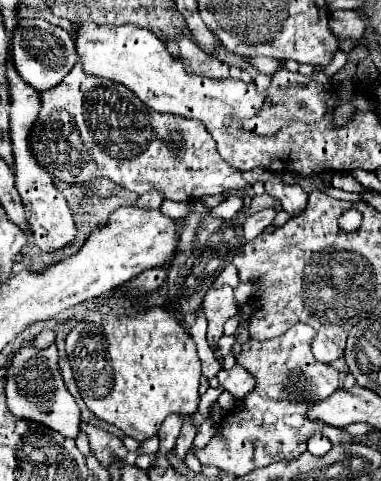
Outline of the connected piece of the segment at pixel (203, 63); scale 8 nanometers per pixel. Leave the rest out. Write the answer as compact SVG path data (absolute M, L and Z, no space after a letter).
M180 38L178 42L180 46L180 56L184 58L186 70L194 72L194 74L202 74L202 76L210 76L210 78L224 78L228 76L228 64L198 50L198 46L188 40L188 38Z

